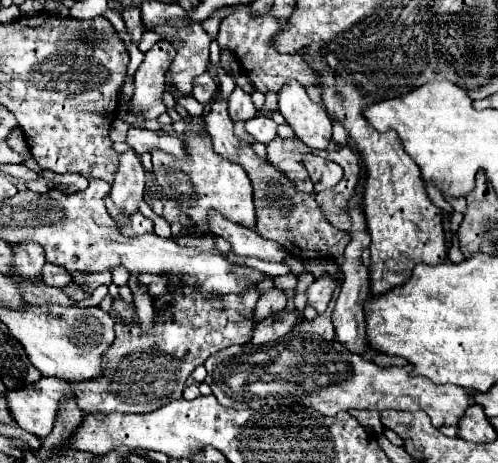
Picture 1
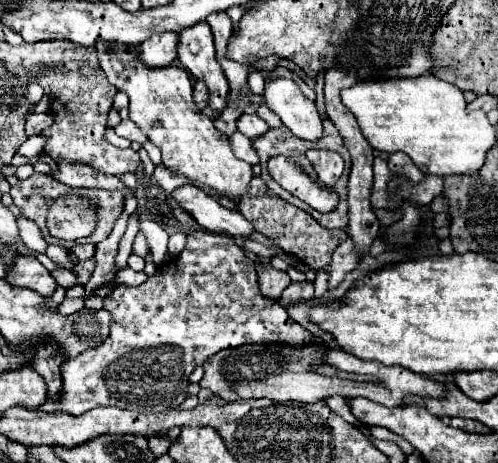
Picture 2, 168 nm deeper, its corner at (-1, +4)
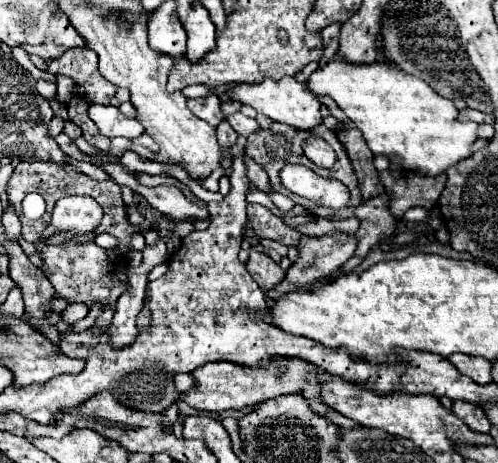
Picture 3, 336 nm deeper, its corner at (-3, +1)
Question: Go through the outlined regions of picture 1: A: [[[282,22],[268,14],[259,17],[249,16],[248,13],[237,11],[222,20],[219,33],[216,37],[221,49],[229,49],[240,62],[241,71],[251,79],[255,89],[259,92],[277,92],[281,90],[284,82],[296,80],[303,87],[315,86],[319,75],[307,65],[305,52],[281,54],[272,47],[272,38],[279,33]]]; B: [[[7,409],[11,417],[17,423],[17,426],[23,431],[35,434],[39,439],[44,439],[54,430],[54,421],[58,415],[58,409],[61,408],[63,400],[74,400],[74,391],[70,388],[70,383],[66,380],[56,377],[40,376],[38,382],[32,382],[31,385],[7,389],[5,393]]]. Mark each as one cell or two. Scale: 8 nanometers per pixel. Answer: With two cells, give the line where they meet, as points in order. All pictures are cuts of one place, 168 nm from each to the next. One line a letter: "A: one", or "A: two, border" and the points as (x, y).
A: one
B: one

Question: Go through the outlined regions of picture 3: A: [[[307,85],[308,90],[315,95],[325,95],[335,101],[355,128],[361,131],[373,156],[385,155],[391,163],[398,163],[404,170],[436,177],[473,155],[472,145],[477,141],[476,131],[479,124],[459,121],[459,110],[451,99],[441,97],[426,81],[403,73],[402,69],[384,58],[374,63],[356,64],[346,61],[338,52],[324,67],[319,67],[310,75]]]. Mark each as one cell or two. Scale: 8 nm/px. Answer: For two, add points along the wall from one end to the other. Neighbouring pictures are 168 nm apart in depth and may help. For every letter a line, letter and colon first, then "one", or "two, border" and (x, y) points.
A: one

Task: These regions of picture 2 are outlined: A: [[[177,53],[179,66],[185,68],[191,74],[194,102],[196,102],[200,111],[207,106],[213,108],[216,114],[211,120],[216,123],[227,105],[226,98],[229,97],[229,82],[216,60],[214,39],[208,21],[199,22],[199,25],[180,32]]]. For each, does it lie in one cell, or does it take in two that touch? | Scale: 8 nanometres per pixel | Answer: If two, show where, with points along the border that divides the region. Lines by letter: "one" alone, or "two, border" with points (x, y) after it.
A: two, border (193, 80), (201, 79), (207, 87), (209, 105)

